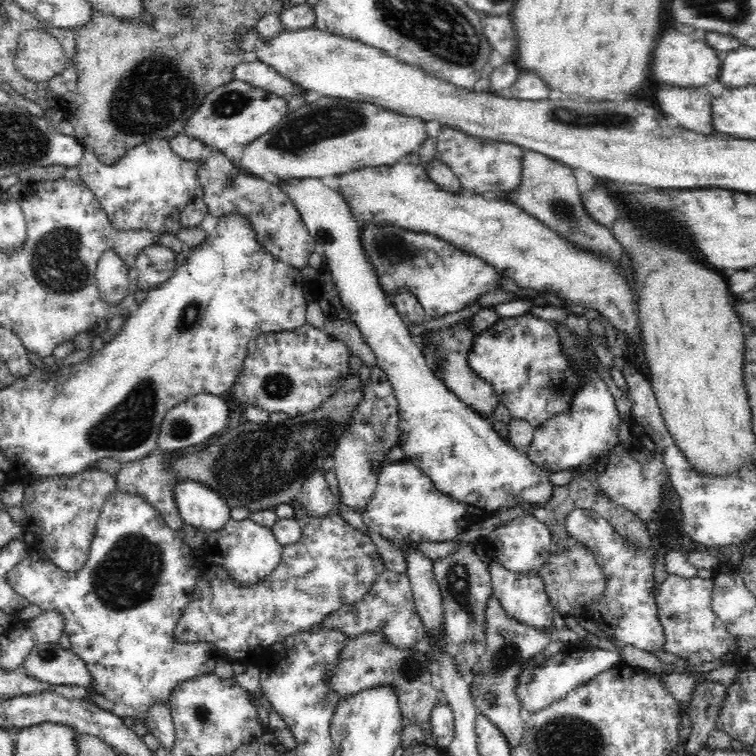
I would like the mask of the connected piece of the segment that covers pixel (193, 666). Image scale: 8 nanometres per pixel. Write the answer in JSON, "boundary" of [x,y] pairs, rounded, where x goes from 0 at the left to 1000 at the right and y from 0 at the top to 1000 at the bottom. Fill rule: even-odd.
{"boundary":[[[151,649],[140,664],[138,664],[130,690],[124,712],[120,714],[120,726],[115,731],[115,739],[108,751],[101,757],[87,757],[74,750],[69,745],[69,739],[61,733],[52,741],[40,741],[40,743],[29,743],[22,746],[11,759],[12,771],[17,774],[19,782],[24,787],[33,788],[38,794],[38,799],[48,799],[57,806],[57,810],[66,810],[66,806],[75,806],[77,810],[85,812],[87,817],[85,837],[93,843],[95,851],[94,858],[103,868],[112,873],[116,880],[118,889],[123,892],[123,901],[127,906],[114,910],[118,915],[122,930],[130,933],[135,939],[149,942],[151,946],[161,948],[161,951],[175,947],[175,950],[188,950],[194,960],[194,942],[198,933],[208,930],[222,930],[225,917],[230,914],[231,907],[243,899],[251,899],[254,896],[263,894],[267,890],[284,890],[286,877],[296,866],[282,851],[276,848],[263,848],[253,852],[250,848],[234,848],[230,840],[237,816],[242,812],[242,806],[247,802],[249,790],[253,788],[254,780],[258,778],[259,769],[259,738],[255,737],[253,725],[243,713],[247,709],[238,701],[225,698],[214,687],[214,681],[209,677],[204,668],[190,661],[187,656],[177,656],[168,651]]]}

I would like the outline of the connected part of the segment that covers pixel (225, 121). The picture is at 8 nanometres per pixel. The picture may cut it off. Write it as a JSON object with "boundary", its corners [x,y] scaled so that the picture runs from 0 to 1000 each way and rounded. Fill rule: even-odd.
{"boundary":[[[306,106],[270,127],[269,135],[249,157],[242,176],[262,183],[278,197],[298,201],[307,192],[325,192],[360,172],[381,149],[381,128],[368,127],[335,111]]]}

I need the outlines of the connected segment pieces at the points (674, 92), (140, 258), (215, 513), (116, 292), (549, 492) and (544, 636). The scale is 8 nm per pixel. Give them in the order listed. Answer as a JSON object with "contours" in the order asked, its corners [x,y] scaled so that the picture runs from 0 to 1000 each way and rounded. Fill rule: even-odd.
{"contours":[[[[934,115],[873,116],[868,138],[880,153],[892,153],[897,165],[929,179],[948,176],[943,167],[942,124]]],[[[212,321],[192,325],[181,339],[184,384],[196,386],[230,365],[234,357],[233,333]]],[[[243,634],[234,639],[230,660],[246,693],[286,702],[306,688],[306,672],[298,657],[266,636]]],[[[140,331],[134,339],[126,366],[131,392],[143,402],[156,402],[169,389],[169,357],[149,331]]],[[[421,234],[366,235],[365,243],[394,276],[411,315],[425,327],[448,396],[478,437],[480,448],[497,470],[499,484],[511,493],[521,515],[530,565],[525,590],[533,595],[534,606],[561,624],[582,651],[608,664],[630,668],[630,672],[638,672],[643,680],[660,672],[687,671],[690,675],[705,675],[721,671],[730,659],[734,644],[726,634],[729,623],[706,614],[694,597],[684,594],[673,582],[664,581],[651,566],[651,558],[646,558],[646,553],[606,528],[606,522],[595,517],[586,501],[574,492],[552,450],[542,443],[541,430],[532,423],[530,414],[515,392],[511,392],[504,370],[484,336],[481,319],[478,316],[478,300],[468,292],[468,284],[452,259],[437,251]]],[[[653,787],[647,791],[642,812],[643,854],[639,865],[634,868],[630,884],[623,889],[623,915],[632,942],[643,946],[660,963],[680,992],[690,979],[694,956],[693,937],[683,917],[689,889],[720,861],[737,832],[733,829],[725,839],[722,835],[712,835],[706,829],[685,824],[685,820],[675,819]]]]}

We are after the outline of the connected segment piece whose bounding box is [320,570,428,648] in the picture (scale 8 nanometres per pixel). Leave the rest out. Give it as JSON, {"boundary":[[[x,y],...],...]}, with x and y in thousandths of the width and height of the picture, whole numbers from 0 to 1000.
{"boundary":[[[508,754],[485,779],[479,794],[470,795],[470,799],[454,800],[446,810],[431,815],[423,827],[433,832],[451,832],[463,847],[468,847],[476,837],[497,836],[497,833],[504,832],[515,852],[525,854],[525,857],[545,857],[566,841],[565,831],[561,829],[546,794],[541,761]]]}

